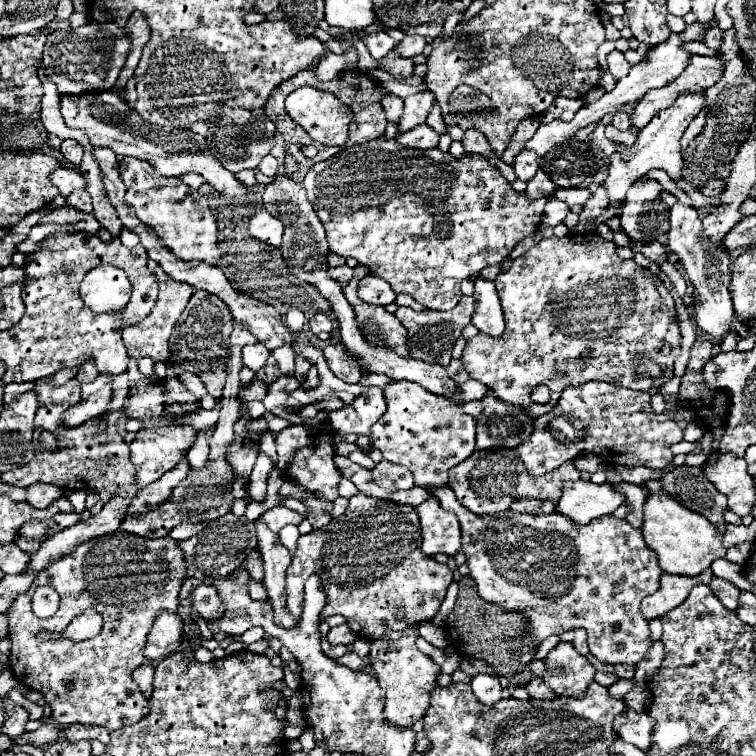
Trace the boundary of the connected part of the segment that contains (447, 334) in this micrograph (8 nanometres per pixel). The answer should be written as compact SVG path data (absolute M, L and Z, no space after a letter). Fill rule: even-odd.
M462 296L462 300L456 304L456 308L452 308L448 312L442 312L442 310L414 312L412 308L398 308L396 318L408 330L408 340L410 340L408 342L408 348L410 348L408 356L424 360L424 362L430 362L430 364L434 362L434 364L440 364L440 366L448 366L452 346L460 338L462 330L470 324L472 314L474 314L474 298L472 296Z

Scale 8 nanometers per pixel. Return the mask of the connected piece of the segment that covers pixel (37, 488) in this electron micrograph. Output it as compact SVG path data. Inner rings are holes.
M32 484L26 494L26 502L34 508L48 508L54 500L64 498L66 492L62 488L56 488L54 484Z

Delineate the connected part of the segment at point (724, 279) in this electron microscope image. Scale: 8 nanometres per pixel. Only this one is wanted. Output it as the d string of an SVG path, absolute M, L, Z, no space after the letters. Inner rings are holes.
M682 202L670 208L670 232L668 232L668 248L680 258L688 280L696 288L696 296L700 300L700 306L694 312L696 324L700 330L708 332L714 340L722 340L728 330L730 322L734 318L732 300L728 292L728 280L730 280L730 258L728 252L722 248L712 248L708 240L702 238L702 220L692 206L684 206Z

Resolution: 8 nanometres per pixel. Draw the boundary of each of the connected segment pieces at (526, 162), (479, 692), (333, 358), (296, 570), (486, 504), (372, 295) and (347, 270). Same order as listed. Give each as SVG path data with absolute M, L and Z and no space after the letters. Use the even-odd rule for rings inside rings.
M522 150L516 158L514 158L514 162L512 162L512 168L514 168L514 172L516 172L516 176L520 178L520 180L532 180L532 176L536 174L536 170L538 170L538 156L532 152L532 150Z
M476 674L476 676L472 676L470 688L472 688L474 696L482 704L488 704L488 706L492 706L494 702L498 702L502 698L500 682L498 682L496 676L490 676L490 674Z
M328 344L324 348L324 358L328 362L328 368L334 372L334 376L338 376L340 380L348 382L348 384L356 384L360 380L362 368L358 364L356 358L352 358L348 354L348 350L342 344Z
M358 492L350 498L346 512L322 530L312 530L298 538L292 564L286 570L288 610L300 620L304 608L304 582L316 572L324 580L326 606L320 620L340 614L358 638L376 640L386 630L404 630L428 622L436 616L452 572L420 552L420 522L412 506L392 504Z
M494 448L494 450L474 450L472 456L468 456L468 460L464 460L462 464L454 466L448 478L448 486L454 490L456 498L460 500L460 504L464 504L470 512L474 514L498 514L510 508L510 504L518 498L536 498L536 500L550 500L550 502L558 502L562 496L562 484L566 480L578 480L580 478L580 470L574 466L574 462L566 462L560 468L536 478L530 476L528 470L524 468L524 462L520 460L520 456L516 456L514 448Z
M366 274L360 284L358 284L358 296L364 300L364 302L370 302L370 304L382 304L382 306L388 306L390 302L394 302L396 294L392 292L392 288L388 286L388 282L384 282L382 278L378 276L372 276L372 274Z
M340 266L340 268L330 268L330 274L332 274L332 278L334 280L338 280L342 286L346 286L350 280L352 280L352 276L354 276L354 268L350 268L350 266Z

